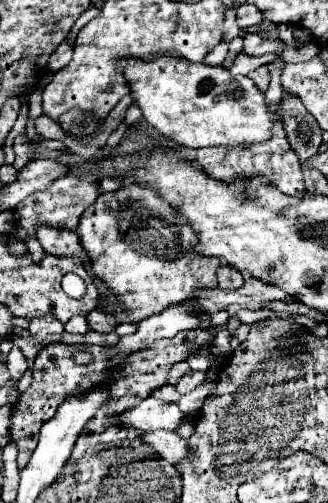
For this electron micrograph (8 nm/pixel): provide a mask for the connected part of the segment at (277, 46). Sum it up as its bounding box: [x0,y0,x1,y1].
[244,33,284,55]

